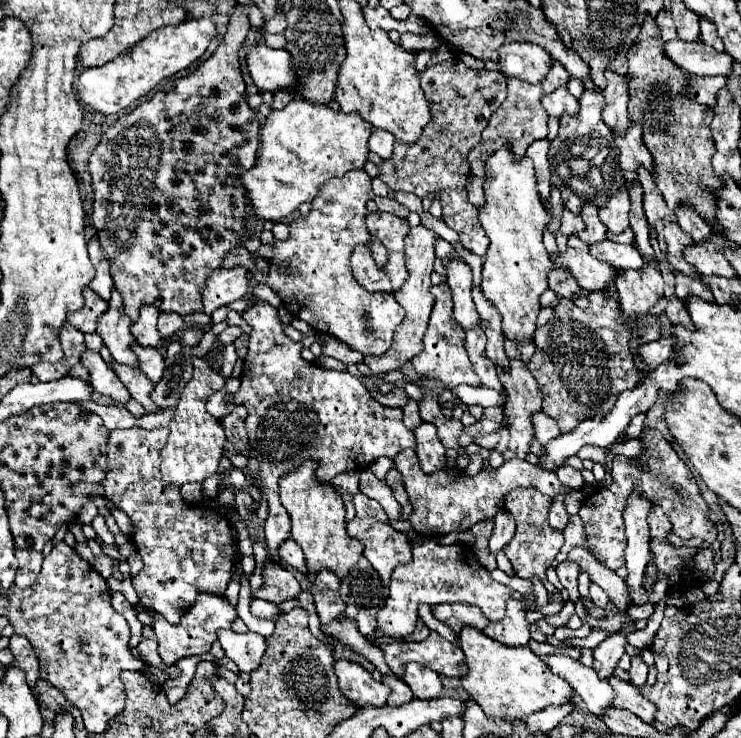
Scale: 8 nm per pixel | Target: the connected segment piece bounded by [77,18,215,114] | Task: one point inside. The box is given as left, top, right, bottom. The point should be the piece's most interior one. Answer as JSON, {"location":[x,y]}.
{"location":[108,89]}

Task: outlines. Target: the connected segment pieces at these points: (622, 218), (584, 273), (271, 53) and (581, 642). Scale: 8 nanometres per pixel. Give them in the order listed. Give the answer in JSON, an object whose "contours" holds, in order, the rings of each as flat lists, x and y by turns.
{"contours":[[[621,188,615,196,609,198,607,206,599,210,601,222,607,226,609,232,621,234,629,228,629,192,627,188]],[[569,236,567,252,551,256,551,260,555,264,567,266,579,286,587,292,601,292,619,276,619,268,593,258,589,254,589,246,577,236]],[[257,42,247,50,245,58,249,74,261,90,273,92,279,88,293,88,297,84,291,56,285,50,275,50,263,42]],[[592,630,588,637,584,639,580,638,571,638,569,642,574,647,583,647,594,649,597,647,606,637,608,634,603,630]]]}

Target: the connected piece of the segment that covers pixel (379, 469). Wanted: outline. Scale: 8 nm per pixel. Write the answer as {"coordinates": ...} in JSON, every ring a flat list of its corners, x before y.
{"coordinates":[[387,457,378,458,369,467,372,473,380,480,384,480,387,472,393,467,393,460]]}

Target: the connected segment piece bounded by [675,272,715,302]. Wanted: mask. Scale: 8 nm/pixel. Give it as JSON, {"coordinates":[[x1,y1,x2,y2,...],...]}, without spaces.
{"coordinates":[[675,272,675,282,677,282,677,288,675,288,677,296,683,302,687,302,689,296,699,296,699,298,703,298,707,302,715,300,713,294,711,294,711,290,703,282,699,282,699,280,693,280,693,278,689,278,689,276,681,274,681,272]]}

